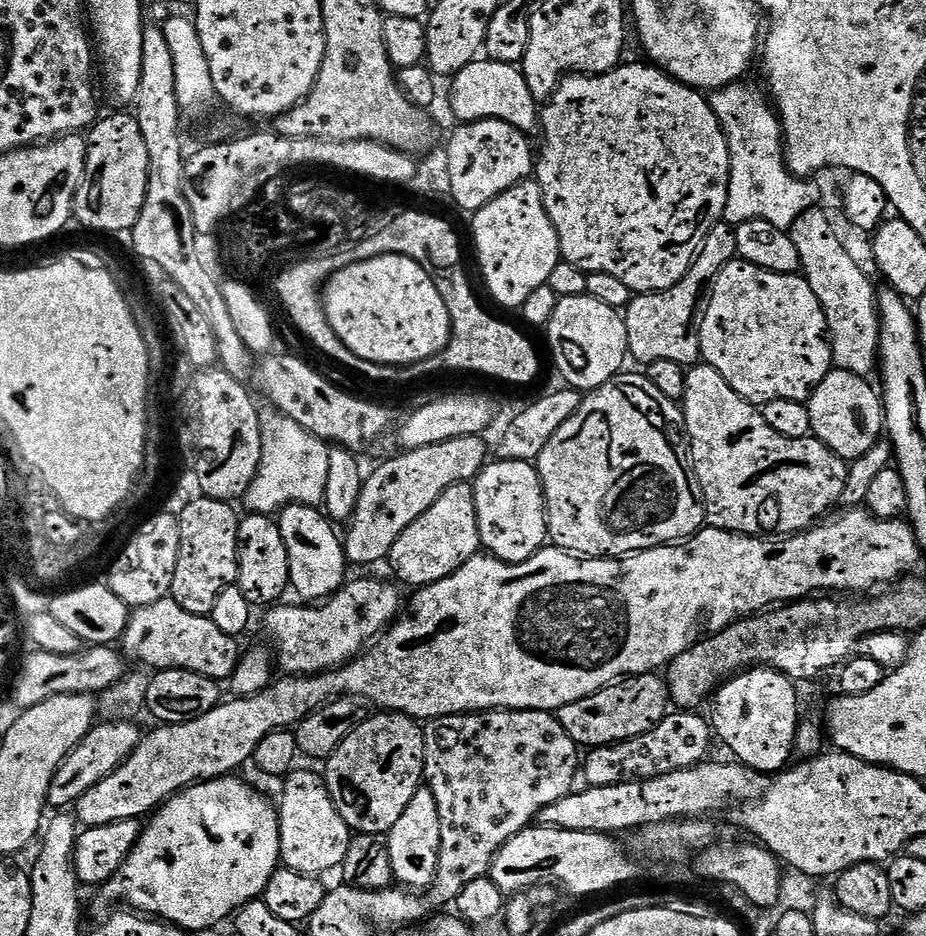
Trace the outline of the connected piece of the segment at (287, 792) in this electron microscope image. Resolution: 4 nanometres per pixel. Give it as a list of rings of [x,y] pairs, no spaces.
[[[293,770],[283,781],[284,793],[278,800],[280,818],[280,859],[283,867],[308,876],[321,877],[344,863],[354,835],[332,800],[325,777],[318,771]]]

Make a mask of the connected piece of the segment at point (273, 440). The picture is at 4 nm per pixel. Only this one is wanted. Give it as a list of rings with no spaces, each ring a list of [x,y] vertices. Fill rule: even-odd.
[[[273,414],[274,416],[263,419],[260,433],[262,434],[262,454],[260,465],[256,471],[256,477],[250,482],[250,486],[244,491],[242,503],[248,507],[252,514],[276,514],[280,509],[287,508],[289,504],[319,505],[322,500],[322,489],[326,486],[326,474],[328,473],[329,445],[320,440],[313,433],[303,429],[296,421],[288,416]]]

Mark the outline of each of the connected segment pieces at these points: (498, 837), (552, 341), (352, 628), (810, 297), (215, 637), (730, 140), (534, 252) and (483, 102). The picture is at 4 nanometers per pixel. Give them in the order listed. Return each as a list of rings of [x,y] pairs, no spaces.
[[[531,708],[493,710],[490,712],[465,712],[458,716],[440,716],[437,720],[427,721],[423,725],[423,732],[425,750],[430,757],[430,772],[436,775],[430,781],[430,787],[436,793],[438,814],[440,815],[440,853],[438,854],[436,876],[434,883],[432,883],[428,890],[428,895],[435,904],[435,907],[442,908],[446,904],[451,905],[455,903],[464,887],[470,882],[485,877],[491,871],[494,858],[510,842],[510,838],[514,838],[521,830],[529,827],[539,817],[540,812],[546,810],[546,806],[554,806],[554,802],[572,795],[578,784],[578,773],[582,768],[582,752],[578,745],[572,741],[570,734],[566,734],[566,730],[562,730],[562,726],[557,722],[553,713],[538,712]]]
[[[590,295],[559,297],[556,309],[546,326],[548,348],[565,385],[577,390],[601,388],[610,378],[619,376],[629,359],[628,335],[624,317],[606,302]]]
[[[349,579],[338,592],[332,593],[319,606],[300,606],[304,608],[271,609],[268,628],[276,639],[276,652],[280,655],[280,672],[284,674],[319,674],[340,667],[349,660],[356,659],[397,619],[400,608],[400,592],[397,585],[383,584],[380,580]]]
[[[735,259],[723,268],[716,275],[716,279],[710,285],[710,295],[706,300],[706,307],[702,312],[700,320],[700,355],[703,363],[708,364],[714,370],[718,370],[718,374],[722,374],[722,378],[726,378],[726,382],[730,382],[732,389],[738,393],[743,400],[751,400],[757,406],[763,406],[772,400],[778,398],[786,398],[787,400],[807,401],[812,395],[812,391],[826,379],[829,372],[833,371],[832,363],[832,345],[829,337],[826,335],[828,331],[828,319],[824,313],[822,302],[818,302],[818,294],[814,294],[814,290],[810,286],[810,282],[804,279],[803,275],[793,274],[790,272],[771,272],[765,268],[760,268],[756,264],[751,264],[749,260]]]
[[[165,598],[150,606],[131,609],[128,625],[122,637],[122,652],[125,657],[137,656],[144,665],[152,670],[177,668],[190,670],[194,674],[202,674],[217,682],[228,682],[241,664],[237,637],[222,634],[218,626],[214,626],[211,616],[190,614],[190,610],[182,610],[178,602]]]
[[[737,82],[709,93],[709,104],[722,126],[731,155],[731,180],[728,183],[723,221],[733,226],[750,220],[770,222],[787,231],[807,209],[817,207],[822,192],[814,180],[793,175],[787,166],[783,131],[777,113],[760,87]]]
[[[529,178],[521,184],[515,184],[506,190],[494,202],[480,209],[471,217],[472,240],[476,243],[476,252],[480,255],[480,272],[484,275],[484,284],[488,292],[504,308],[523,309],[526,298],[548,282],[554,266],[558,266],[562,259],[560,243],[556,228],[546,214],[546,206],[542,198],[542,190],[535,179]]]
[[[477,58],[471,64],[451,77],[452,112],[457,121],[501,120],[518,131],[532,134],[542,124],[542,112],[539,112],[538,101],[530,94],[530,86],[526,86],[523,71],[515,64],[503,64],[497,60]]]

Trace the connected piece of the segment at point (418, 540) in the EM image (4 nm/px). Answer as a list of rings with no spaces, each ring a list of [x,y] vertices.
[[[455,484],[442,493],[426,514],[414,518],[414,522],[402,530],[392,547],[390,565],[396,571],[397,581],[405,580],[413,584],[413,589],[419,590],[454,574],[481,548],[473,485]]]

